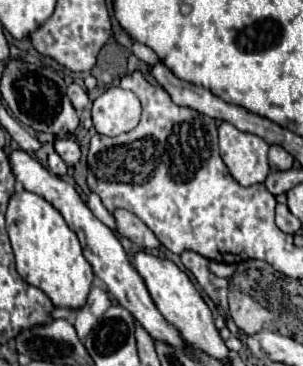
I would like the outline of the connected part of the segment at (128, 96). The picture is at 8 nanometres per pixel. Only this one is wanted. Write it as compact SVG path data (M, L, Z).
M109 87L93 101L93 127L99 135L115 137L137 127L141 117L139 99L121 87Z

